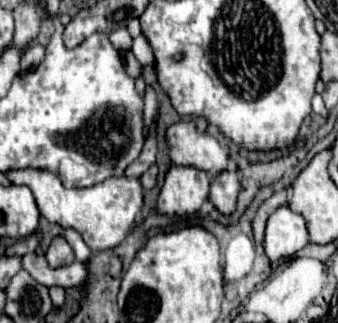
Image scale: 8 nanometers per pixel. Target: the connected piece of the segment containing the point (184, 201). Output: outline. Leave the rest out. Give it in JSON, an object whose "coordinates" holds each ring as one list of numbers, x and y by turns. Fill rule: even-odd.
{"coordinates":[[171,165,157,199,157,211,165,215,191,215,209,197,211,177,193,165]]}

